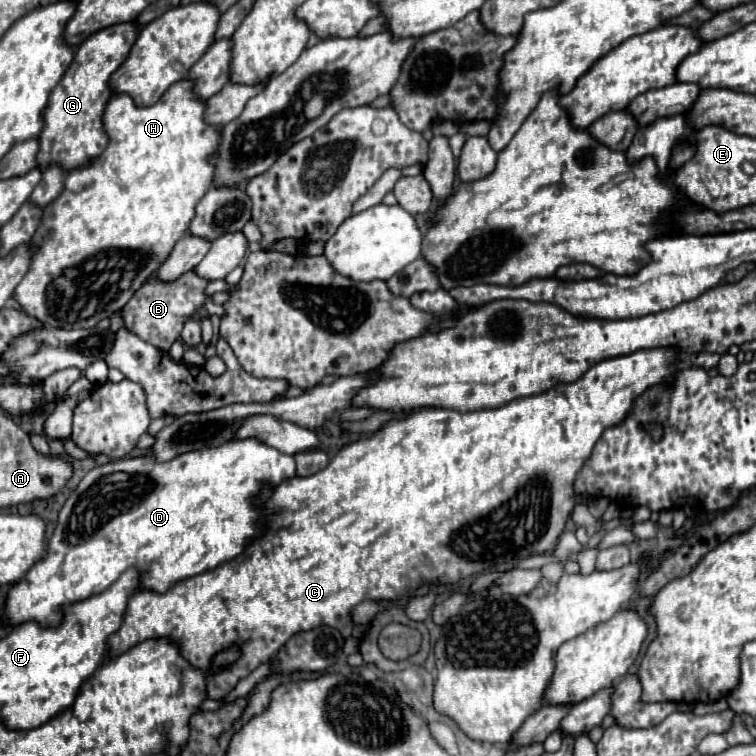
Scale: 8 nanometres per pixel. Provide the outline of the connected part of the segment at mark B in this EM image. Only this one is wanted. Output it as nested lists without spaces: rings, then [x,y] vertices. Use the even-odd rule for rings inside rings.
[[[187,271],[183,277],[179,277],[173,283],[161,283],[157,279],[149,279],[135,295],[131,301],[123,307],[123,319],[125,327],[139,335],[143,341],[155,345],[161,351],[169,351],[173,341],[181,335],[183,323],[187,317],[195,313],[195,309],[201,309],[201,305],[209,299],[205,297],[205,285],[207,281],[197,277],[193,271]]]

